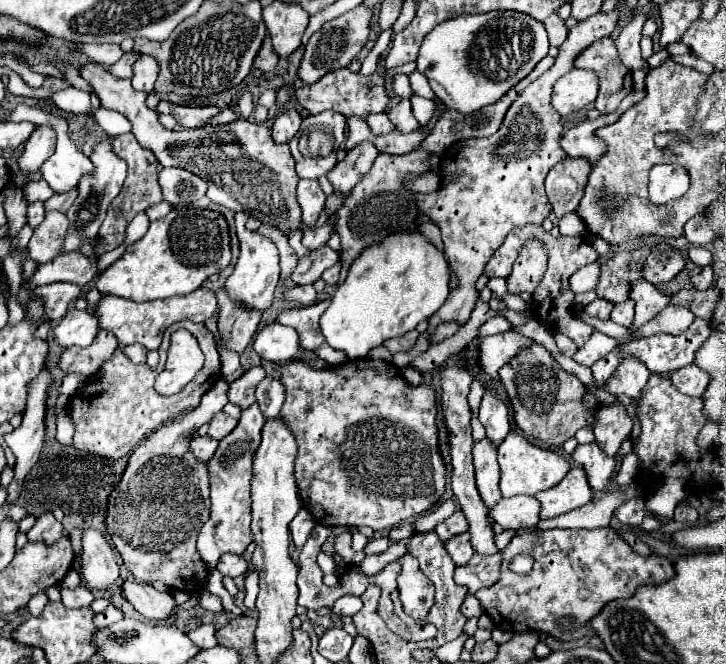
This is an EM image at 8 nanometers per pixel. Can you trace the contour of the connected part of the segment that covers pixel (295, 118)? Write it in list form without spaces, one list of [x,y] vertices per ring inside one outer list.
[[[295,108],[285,110],[281,116],[277,116],[273,124],[273,138],[277,144],[289,144],[289,140],[299,132],[301,116]]]

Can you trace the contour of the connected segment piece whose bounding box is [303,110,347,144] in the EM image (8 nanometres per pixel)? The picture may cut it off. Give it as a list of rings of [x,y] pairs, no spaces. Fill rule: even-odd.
[[[325,110],[321,114],[315,114],[315,116],[307,116],[303,120],[303,128],[311,126],[311,124],[325,124],[325,126],[331,126],[333,128],[333,134],[335,134],[335,144],[341,144],[343,138],[345,138],[345,116],[339,114],[339,112],[333,112],[333,110]]]

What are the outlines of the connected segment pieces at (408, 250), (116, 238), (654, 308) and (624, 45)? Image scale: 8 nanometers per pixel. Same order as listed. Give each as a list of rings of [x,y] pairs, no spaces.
[[[393,234],[391,238],[383,238],[383,246],[371,246],[371,250],[365,250],[365,252],[353,262],[353,266],[349,268],[347,280],[335,290],[335,296],[331,298],[331,306],[329,306],[329,308],[323,312],[323,316],[321,316],[321,322],[319,322],[319,324],[321,324],[321,332],[323,332],[323,336],[325,336],[325,342],[327,342],[331,348],[335,348],[335,350],[345,352],[347,358],[351,358],[351,360],[365,358],[373,348],[383,346],[387,340],[391,340],[391,338],[395,338],[395,336],[407,334],[409,330],[417,328],[419,322],[423,322],[425,318],[433,316],[433,314],[439,310],[439,306],[447,300],[447,296],[449,296],[449,262],[447,262],[447,258],[445,258],[431,242],[427,242],[423,234]]]
[[[129,132],[129,134],[121,134],[121,136],[115,136],[113,138],[113,148],[115,152],[127,162],[129,166],[129,174],[127,174],[127,180],[125,180],[125,186],[123,190],[119,192],[119,196],[111,202],[109,210],[107,210],[107,218],[99,230],[99,236],[103,238],[103,246],[97,246],[97,254],[103,254],[103,252],[111,251],[111,248],[117,248],[123,244],[125,240],[125,228],[129,226],[129,222],[135,218],[137,212],[145,212],[151,204],[157,204],[161,202],[161,190],[159,190],[159,184],[157,184],[157,158],[155,154],[151,154],[149,150],[143,150],[139,146],[139,142],[135,142],[135,136]]]
[[[633,280],[629,298],[635,302],[635,322],[633,328],[643,326],[651,318],[655,318],[667,304],[669,296],[661,294],[651,282],[647,280]]]
[[[635,14],[633,20],[621,30],[619,38],[615,40],[619,56],[629,70],[647,66],[647,62],[643,62],[643,58],[639,54],[639,40],[641,40],[641,30],[643,30],[645,20],[647,20],[647,14]]]

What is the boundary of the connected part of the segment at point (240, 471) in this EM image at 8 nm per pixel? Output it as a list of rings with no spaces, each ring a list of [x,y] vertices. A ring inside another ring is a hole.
[[[251,404],[243,410],[237,428],[219,442],[215,458],[207,462],[211,474],[211,518],[199,532],[197,550],[207,566],[215,566],[221,554],[243,554],[245,548],[253,542],[251,524],[251,458],[259,446],[259,430],[263,428],[265,416],[259,410],[259,404]]]

